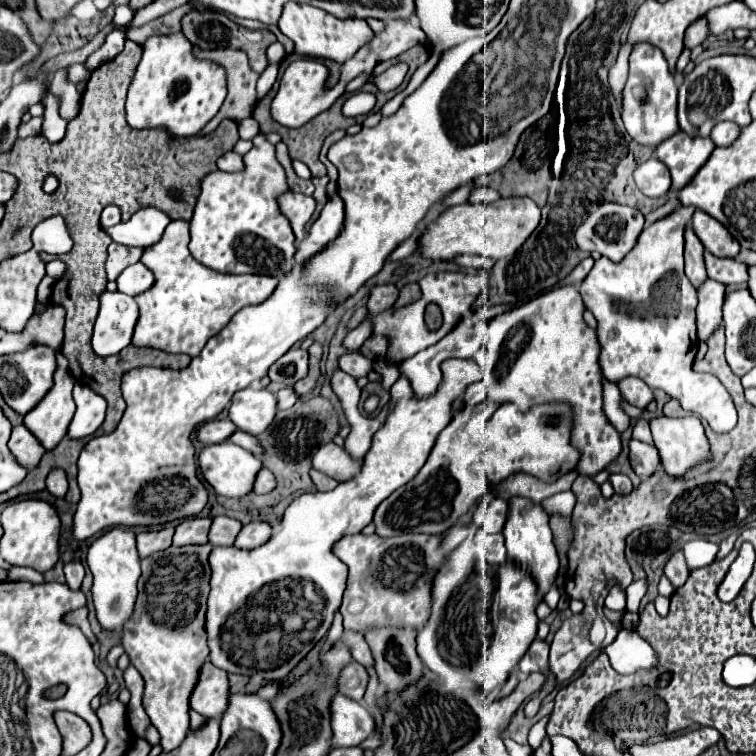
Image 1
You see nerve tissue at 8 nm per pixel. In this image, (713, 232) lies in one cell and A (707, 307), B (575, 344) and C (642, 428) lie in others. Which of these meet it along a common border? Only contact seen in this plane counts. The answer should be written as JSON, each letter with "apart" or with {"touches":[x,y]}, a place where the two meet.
{"A":"apart","B":"apart","C":"apart"}

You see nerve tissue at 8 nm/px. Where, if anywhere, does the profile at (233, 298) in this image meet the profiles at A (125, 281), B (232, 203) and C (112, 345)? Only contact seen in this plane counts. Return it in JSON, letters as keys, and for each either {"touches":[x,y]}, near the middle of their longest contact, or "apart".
{"A":{"touches":[148,272]},"B":{"touches":[215,269]},"C":{"touches":[136,319]}}

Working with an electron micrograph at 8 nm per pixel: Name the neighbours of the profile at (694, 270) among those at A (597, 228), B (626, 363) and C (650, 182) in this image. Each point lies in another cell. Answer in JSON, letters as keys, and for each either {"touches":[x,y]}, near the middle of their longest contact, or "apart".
{"A":"apart","B":{"touches":[683,258]},"C":"apart"}

